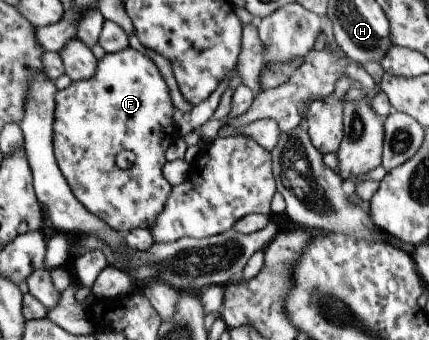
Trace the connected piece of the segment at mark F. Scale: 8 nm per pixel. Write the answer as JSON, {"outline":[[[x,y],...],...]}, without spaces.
{"outline":[[[130,47],[106,53],[97,60],[91,78],[72,81],[54,96],[52,150],[60,174],[71,194],[89,214],[123,236],[132,229],[151,228],[171,192],[162,168],[167,148],[181,137],[173,121],[175,103],[157,66]]]}

